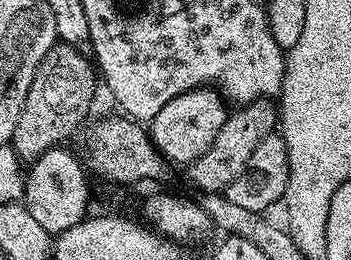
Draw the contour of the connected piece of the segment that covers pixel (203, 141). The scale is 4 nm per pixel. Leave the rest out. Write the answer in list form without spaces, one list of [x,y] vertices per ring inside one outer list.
[[[213,87],[193,88],[190,92],[172,98],[172,102],[168,102],[168,106],[164,106],[164,110],[160,110],[160,114],[156,114],[156,118],[149,121],[150,139],[153,140],[154,147],[166,157],[167,161],[174,163],[175,160],[178,164],[189,166],[200,158],[200,154],[204,154],[208,150],[208,146],[212,146],[212,141],[216,139],[216,134],[220,134],[220,126],[224,126],[227,115],[227,101]]]

